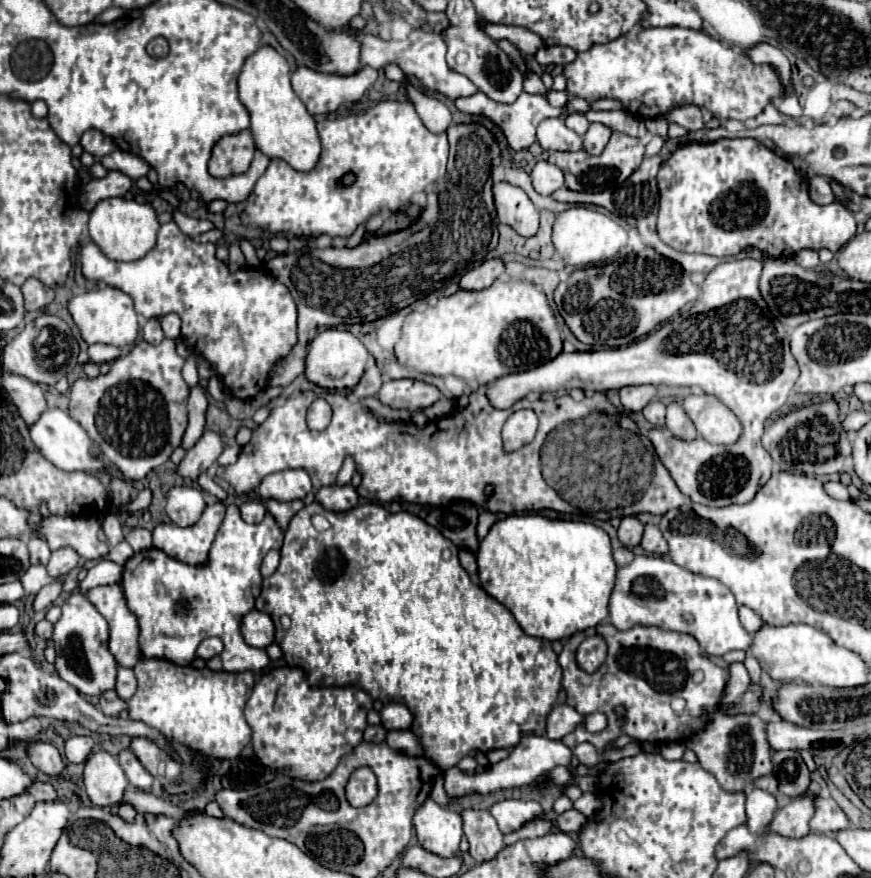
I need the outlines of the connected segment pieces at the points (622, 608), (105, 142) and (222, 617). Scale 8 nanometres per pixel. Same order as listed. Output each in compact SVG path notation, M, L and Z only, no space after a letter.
M634 556L630 564L618 568L608 616L618 630L642 624L692 634L710 656L722 656L730 650L746 652L752 644L752 634L738 620L738 604L732 592L722 582L694 574L664 556Z
M86 130L80 138L80 144L86 152L90 152L96 160L102 160L106 154L110 154L114 150L114 140L106 134L102 134L100 130Z
M230 504L210 548L208 562L190 566L156 548L134 554L124 564L120 586L128 610L138 620L138 644L142 654L146 658L164 658L178 666L188 666L196 656L198 644L208 636L218 636L224 642L224 650L218 656L220 668L216 668L214 658L210 662L212 670L260 672L266 668L270 662L266 650L252 648L244 642L240 622L254 608L254 600L262 588L262 558L268 550L280 548L282 538L284 534L270 514L266 514L260 524L246 524L240 518L238 506Z

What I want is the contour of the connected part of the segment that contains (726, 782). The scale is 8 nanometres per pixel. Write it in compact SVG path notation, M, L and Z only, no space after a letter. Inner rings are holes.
M718 708L718 712L712 714L704 730L696 732L686 742L686 746L696 752L698 762L700 766L704 766L704 770L716 774L724 790L744 792L744 788L752 784L758 776L772 772L770 744L766 740L766 722L758 714L726 714L722 708Z

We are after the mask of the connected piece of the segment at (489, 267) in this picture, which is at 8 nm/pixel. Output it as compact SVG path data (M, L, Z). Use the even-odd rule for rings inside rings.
M492 258L492 260L486 260L482 262L480 266L472 268L470 272L466 272L458 286L460 290L484 290L488 286L492 286L492 282L496 278L500 278L500 274L504 272L504 262L500 258Z

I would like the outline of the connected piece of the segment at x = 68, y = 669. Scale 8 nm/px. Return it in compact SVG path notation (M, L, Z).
M74 590L62 604L62 618L54 626L56 672L62 680L72 684L80 694L98 696L116 686L116 660L108 652L108 624L104 616L90 604L84 592Z

